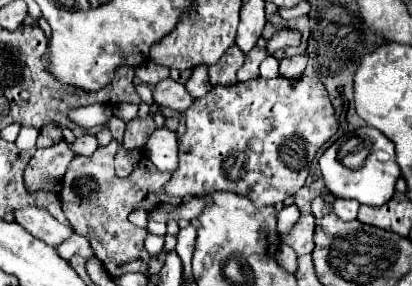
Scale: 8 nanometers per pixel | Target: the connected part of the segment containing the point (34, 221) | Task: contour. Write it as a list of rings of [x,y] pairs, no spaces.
[[[32,206],[32,208],[20,208],[16,212],[16,222],[22,228],[26,228],[32,236],[36,236],[38,240],[44,240],[46,244],[52,244],[52,246],[62,244],[74,232],[70,226],[56,222],[46,210],[36,208],[36,206]]]

